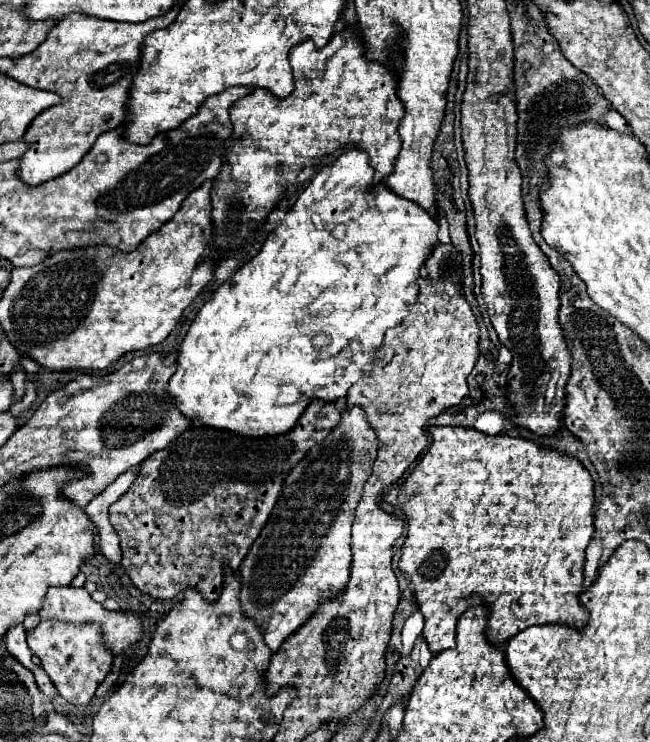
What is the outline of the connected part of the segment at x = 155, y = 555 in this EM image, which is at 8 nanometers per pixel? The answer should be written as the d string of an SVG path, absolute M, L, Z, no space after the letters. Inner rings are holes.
M315 400L295 428L283 436L253 440L219 432L215 428L193 426L173 440L169 448L149 456L149 460L141 464L141 472L131 488L109 508L109 522L121 540L121 566L133 584L157 600L171 600L185 588L193 588L201 592L205 600L215 602L223 588L223 568L229 566L233 572L239 570L241 560L259 536L279 498L283 478L309 452L309 448L325 440L339 418L341 412L333 402Z

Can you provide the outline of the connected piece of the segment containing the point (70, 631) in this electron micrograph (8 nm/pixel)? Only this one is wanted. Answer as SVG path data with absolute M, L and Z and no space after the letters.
M41 620L33 630L27 632L27 644L41 660L43 670L51 678L59 696L77 706L87 704L95 696L97 686L113 668L115 656L105 646L99 624L61 624Z

